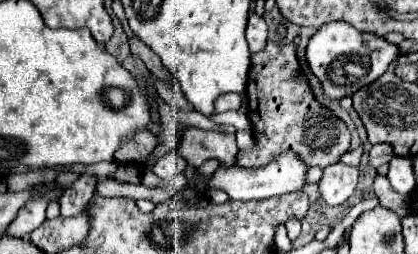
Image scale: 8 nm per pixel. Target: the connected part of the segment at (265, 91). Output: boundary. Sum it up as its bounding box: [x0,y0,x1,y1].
[237,41,351,167]

